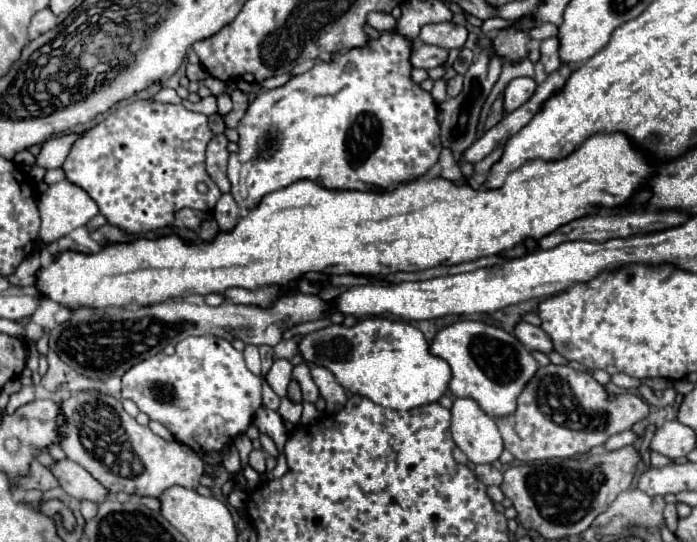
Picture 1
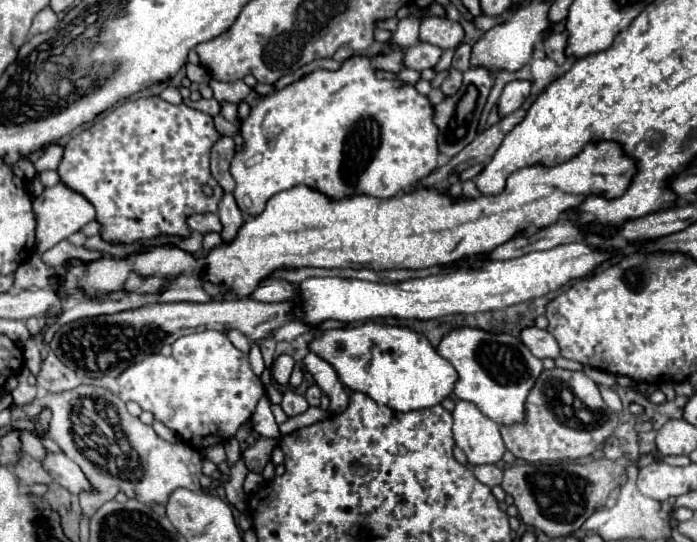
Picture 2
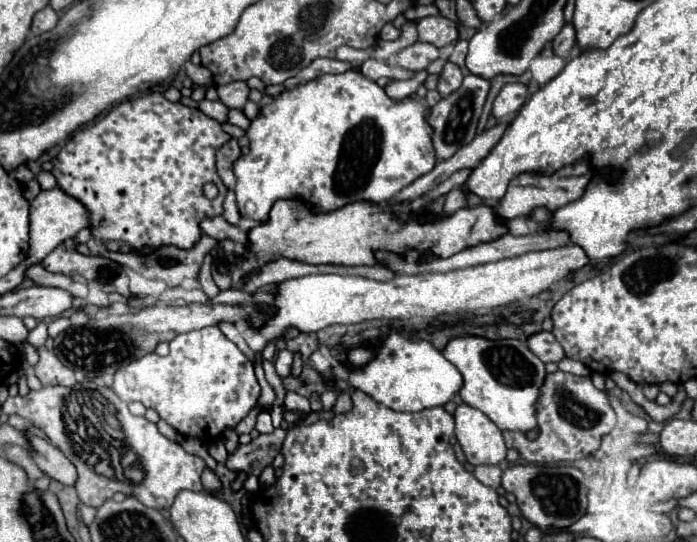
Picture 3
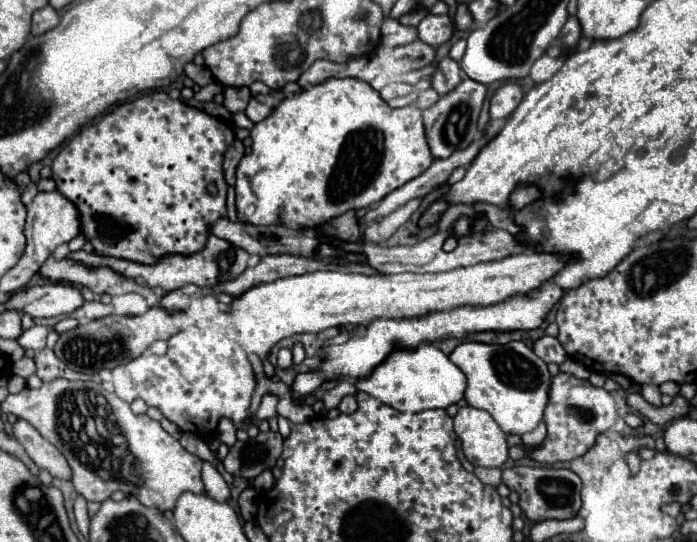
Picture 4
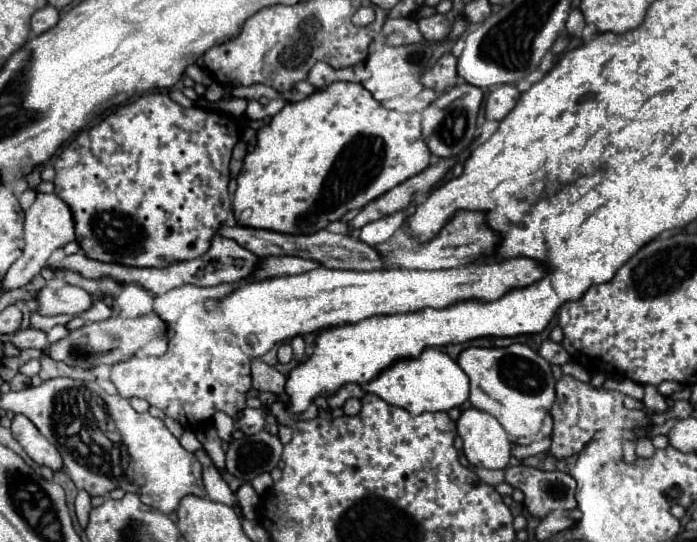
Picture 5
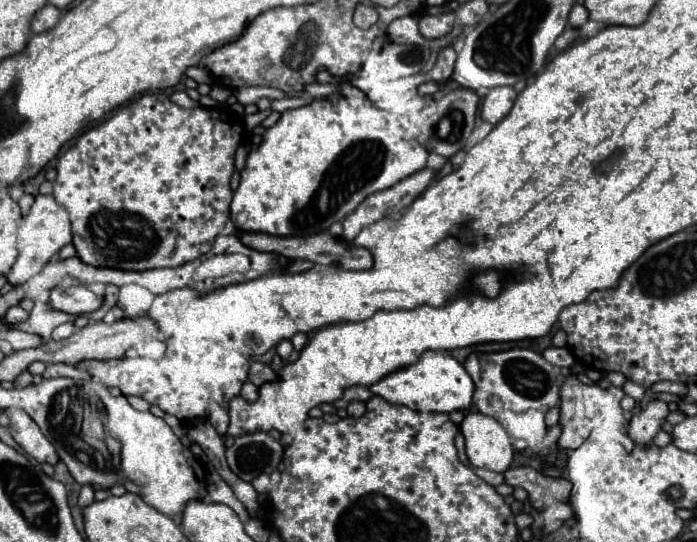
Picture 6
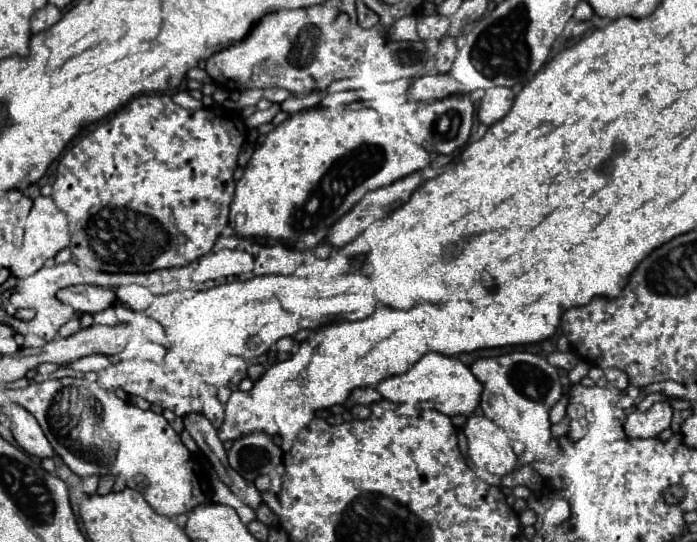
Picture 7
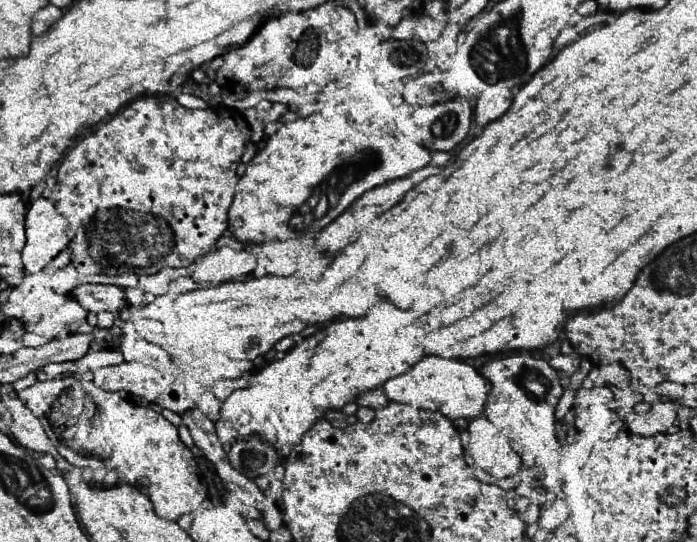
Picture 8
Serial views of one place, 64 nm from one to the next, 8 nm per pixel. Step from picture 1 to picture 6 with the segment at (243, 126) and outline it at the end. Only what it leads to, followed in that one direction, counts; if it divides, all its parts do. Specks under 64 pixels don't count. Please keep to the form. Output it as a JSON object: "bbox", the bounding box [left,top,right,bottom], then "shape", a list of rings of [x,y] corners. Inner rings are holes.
{"bbox":[230,84,428,238],"shape":[[[342,84],[340,86],[340,94],[344,98],[338,100],[336,108],[328,102],[328,100],[314,100],[312,104],[308,106],[302,106],[302,108],[296,108],[296,110],[286,110],[282,114],[282,118],[266,130],[264,138],[262,138],[262,144],[258,146],[258,150],[250,152],[248,156],[248,162],[244,166],[244,170],[240,172],[240,186],[236,188],[234,192],[234,200],[230,204],[230,218],[236,226],[238,232],[264,232],[264,234],[270,234],[270,236],[280,236],[280,238],[296,238],[296,236],[312,236],[312,234],[318,234],[322,230],[328,230],[328,226],[332,226],[334,222],[340,222],[344,220],[344,216],[348,216],[352,210],[356,210],[356,206],[368,196],[368,194],[374,194],[374,192],[380,192],[380,190],[386,190],[388,186],[394,186],[396,182],[404,180],[406,176],[426,168],[426,162],[428,162],[428,152],[418,144],[416,140],[416,128],[410,126],[410,122],[406,118],[398,118],[398,116],[390,116],[382,110],[378,110],[376,106],[372,106],[372,102],[358,90],[358,88],[352,88],[348,84]]]}

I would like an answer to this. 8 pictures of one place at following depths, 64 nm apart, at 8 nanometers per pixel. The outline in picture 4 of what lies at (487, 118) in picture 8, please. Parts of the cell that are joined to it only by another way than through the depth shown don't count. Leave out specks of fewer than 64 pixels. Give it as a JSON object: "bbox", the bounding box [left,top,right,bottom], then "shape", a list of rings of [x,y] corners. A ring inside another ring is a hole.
{"bbox":[490,82,524,120],"shape":[[[512,82],[502,84],[490,98],[490,120],[508,118],[508,114],[512,114],[512,110],[516,108],[516,102],[520,102],[520,98],[524,98],[524,94],[518,84],[512,84]]]}

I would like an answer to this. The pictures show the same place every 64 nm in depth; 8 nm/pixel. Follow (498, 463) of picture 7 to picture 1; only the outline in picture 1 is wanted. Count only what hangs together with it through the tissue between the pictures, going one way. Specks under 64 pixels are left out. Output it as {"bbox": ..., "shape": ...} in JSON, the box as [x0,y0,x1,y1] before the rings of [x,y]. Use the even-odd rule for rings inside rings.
{"bbox":[452,398,504,464],"shape":[[[456,398],[452,406],[452,436],[472,464],[490,464],[504,446],[496,422],[470,398]]]}

